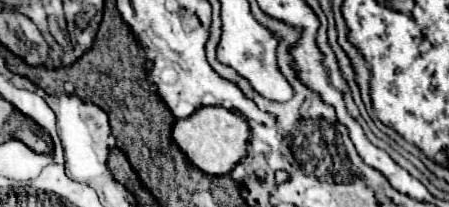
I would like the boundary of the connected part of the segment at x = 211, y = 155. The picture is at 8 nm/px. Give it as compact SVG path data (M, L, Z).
M202 106L188 118L176 120L172 128L172 140L186 152L186 158L206 174L228 174L244 156L248 144L248 122L234 112L220 106Z

